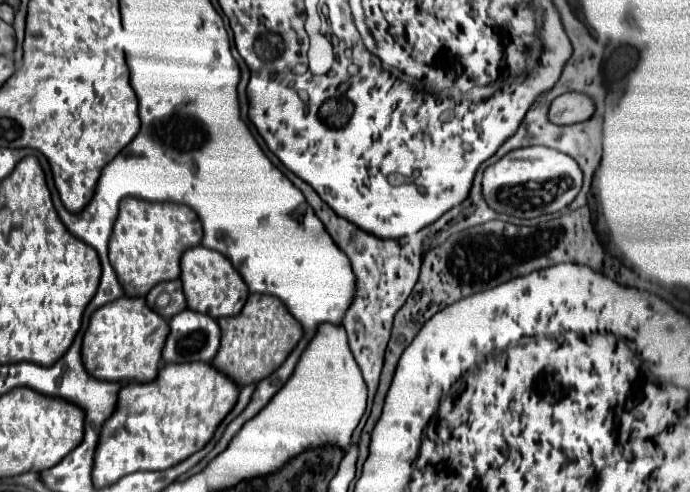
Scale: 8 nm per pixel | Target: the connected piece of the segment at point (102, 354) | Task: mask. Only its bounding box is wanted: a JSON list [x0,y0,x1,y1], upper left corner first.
[81,296,167,382]

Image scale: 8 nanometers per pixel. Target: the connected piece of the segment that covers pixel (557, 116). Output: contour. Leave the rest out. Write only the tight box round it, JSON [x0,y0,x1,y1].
[547,92,595,126]

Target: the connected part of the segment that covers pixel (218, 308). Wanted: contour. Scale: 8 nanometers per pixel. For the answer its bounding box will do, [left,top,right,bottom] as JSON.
[181,246,249,318]

